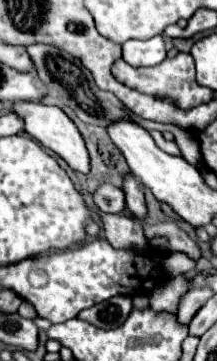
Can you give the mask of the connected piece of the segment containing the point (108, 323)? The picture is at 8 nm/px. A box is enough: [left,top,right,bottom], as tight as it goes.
[77,295,131,329]

